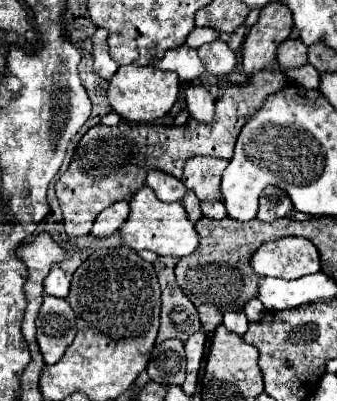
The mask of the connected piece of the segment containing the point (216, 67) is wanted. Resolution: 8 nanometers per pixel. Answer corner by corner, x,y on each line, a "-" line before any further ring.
221,39
199,47
199,57
207,67
207,73
213,73
213,75
227,75
235,69
235,63
237,63
235,53

